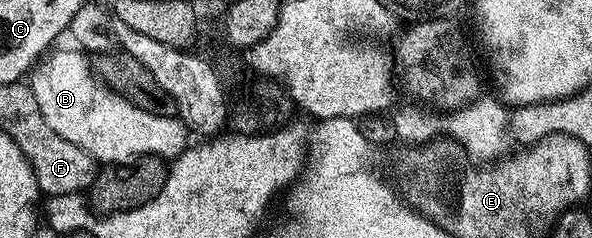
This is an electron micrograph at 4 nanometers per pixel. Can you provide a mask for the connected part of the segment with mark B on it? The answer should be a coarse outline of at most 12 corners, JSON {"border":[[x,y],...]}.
{"border":[[77,49],[29,75],[40,115],[103,165],[171,161],[180,118],[131,105]]}

